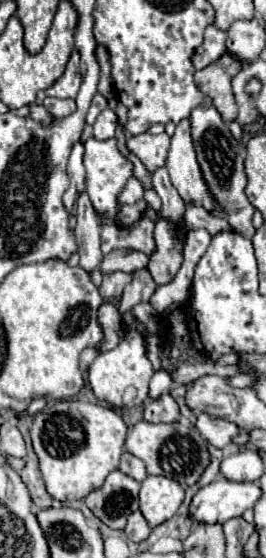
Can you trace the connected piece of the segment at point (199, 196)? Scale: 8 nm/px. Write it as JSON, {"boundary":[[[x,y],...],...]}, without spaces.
{"boundary":[[[188,119],[176,125],[166,167],[170,171],[172,185],[178,189],[184,201],[194,201],[196,205],[202,205],[206,211],[216,209],[216,201],[212,201],[212,195],[208,193],[208,187],[204,185],[202,173],[196,161],[196,151],[192,145]]]}

